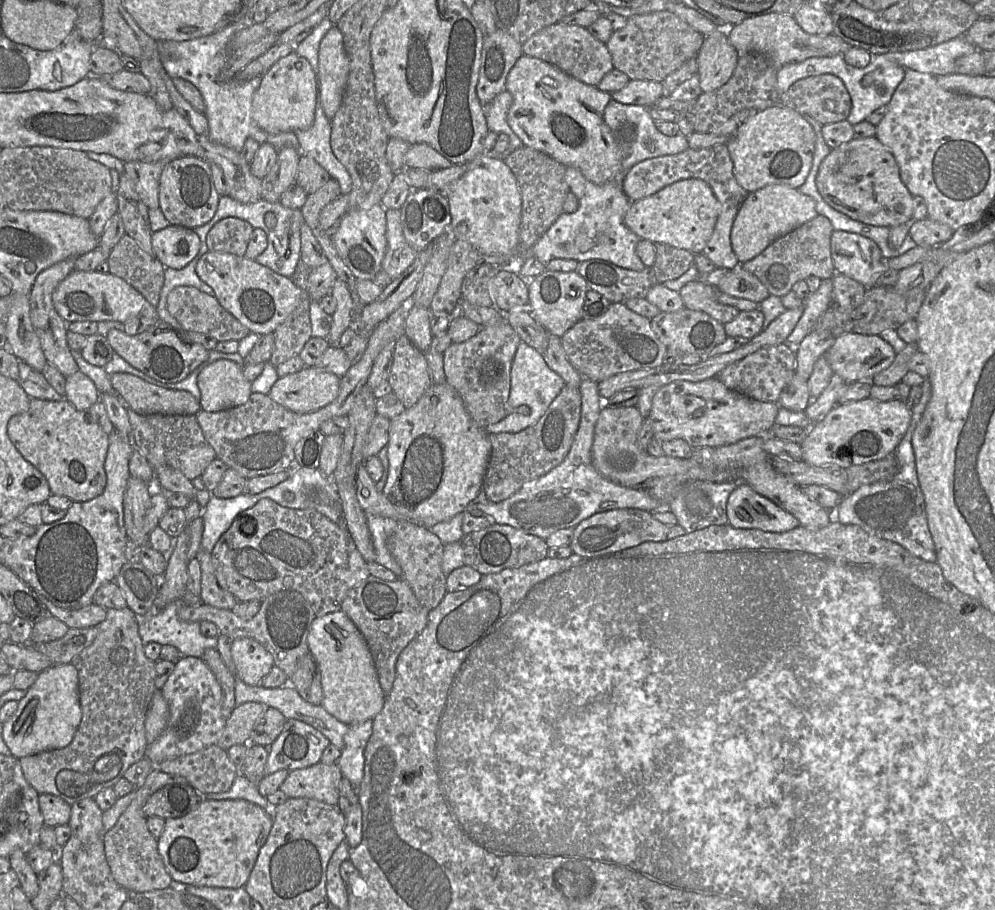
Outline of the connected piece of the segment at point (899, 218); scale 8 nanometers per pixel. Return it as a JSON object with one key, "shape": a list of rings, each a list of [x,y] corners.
{"shape":[[[876,137],[854,138],[832,149],[821,162],[816,186],[828,205],[855,221],[888,228],[913,221],[913,195],[901,181],[899,167],[894,156]]]}

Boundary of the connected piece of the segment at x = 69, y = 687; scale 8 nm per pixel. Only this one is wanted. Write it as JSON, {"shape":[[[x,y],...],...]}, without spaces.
{"shape":[[[71,663],[52,665],[38,673],[34,684],[19,701],[16,712],[3,723],[3,740],[11,755],[18,759],[64,748],[73,740],[81,718],[77,669]]]}

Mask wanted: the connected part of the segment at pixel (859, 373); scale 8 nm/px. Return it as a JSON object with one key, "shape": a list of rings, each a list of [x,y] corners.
{"shape":[[[845,333],[835,338],[831,347],[824,354],[833,373],[846,383],[871,381],[872,377],[888,368],[895,359],[892,346],[879,335]]]}

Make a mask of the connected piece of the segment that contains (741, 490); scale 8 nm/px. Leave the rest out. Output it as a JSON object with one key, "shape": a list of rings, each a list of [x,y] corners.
{"shape":[[[746,483],[739,484],[731,492],[726,511],[728,524],[734,528],[786,532],[800,525],[791,513],[757,493]]]}

